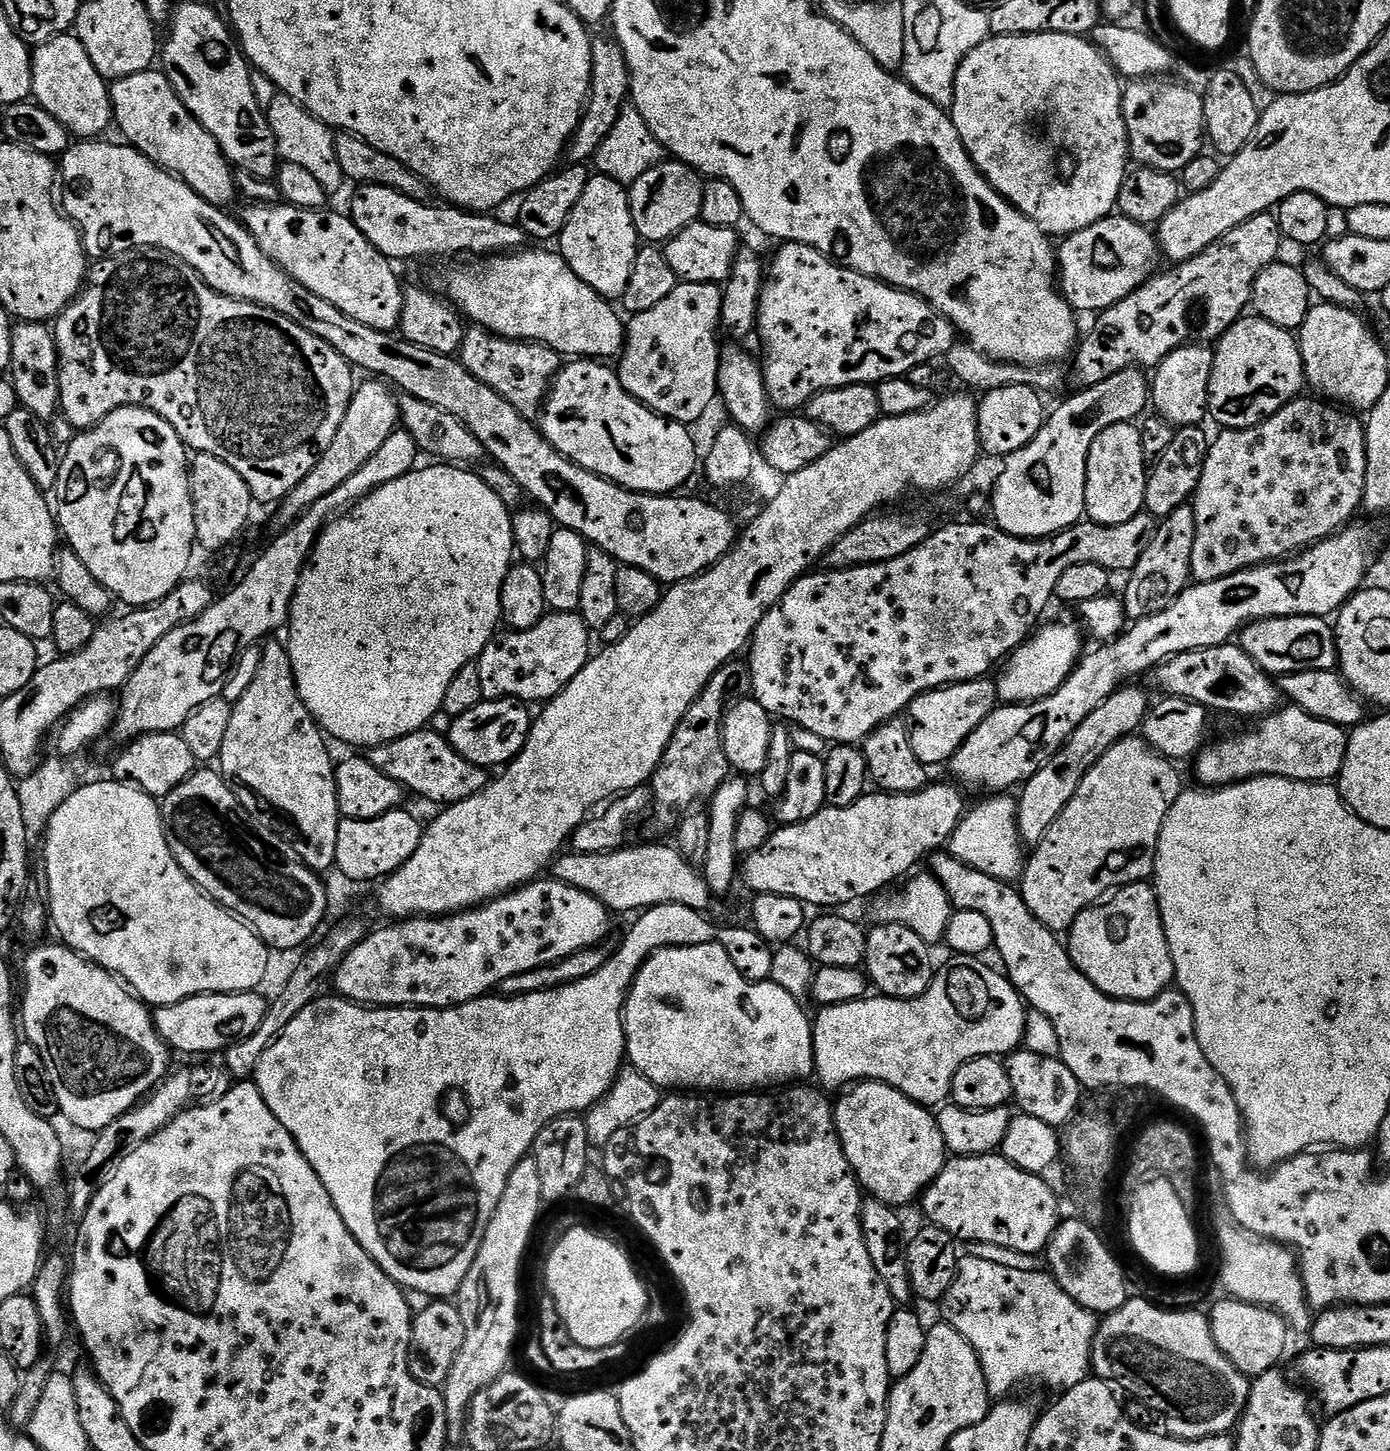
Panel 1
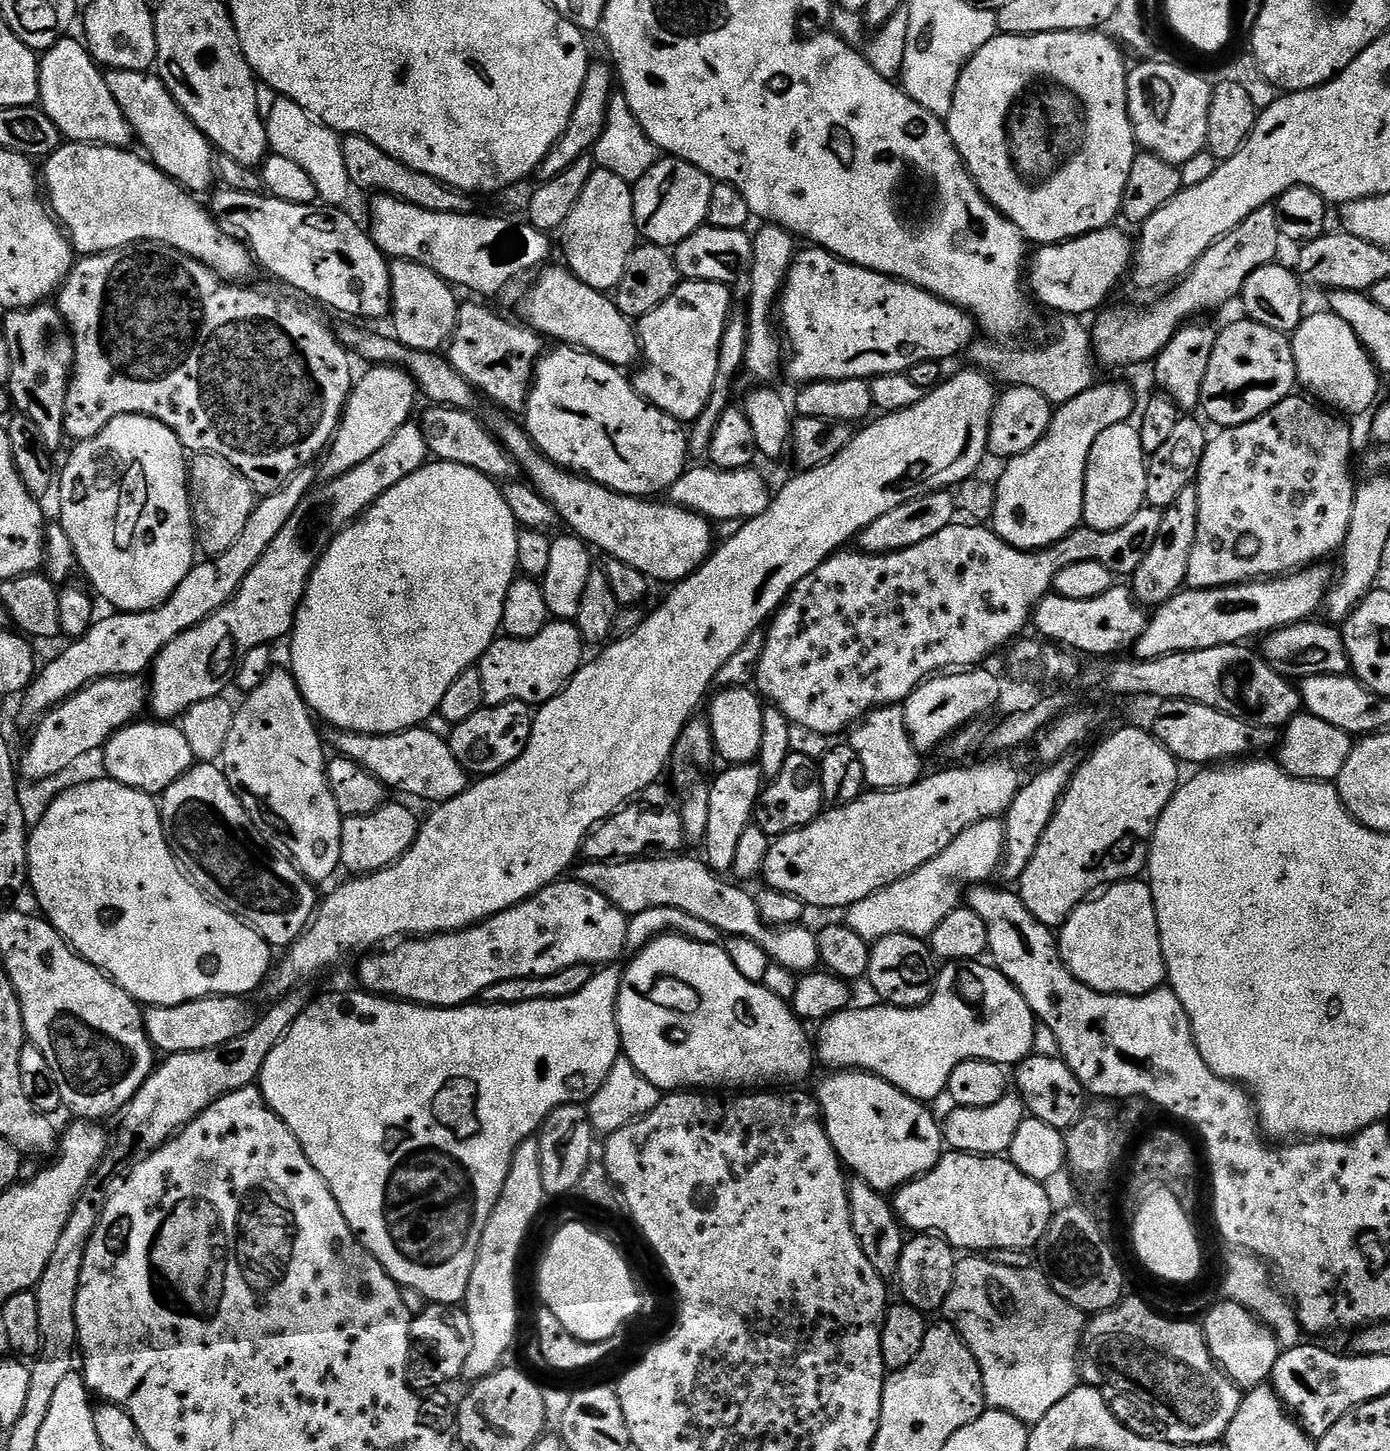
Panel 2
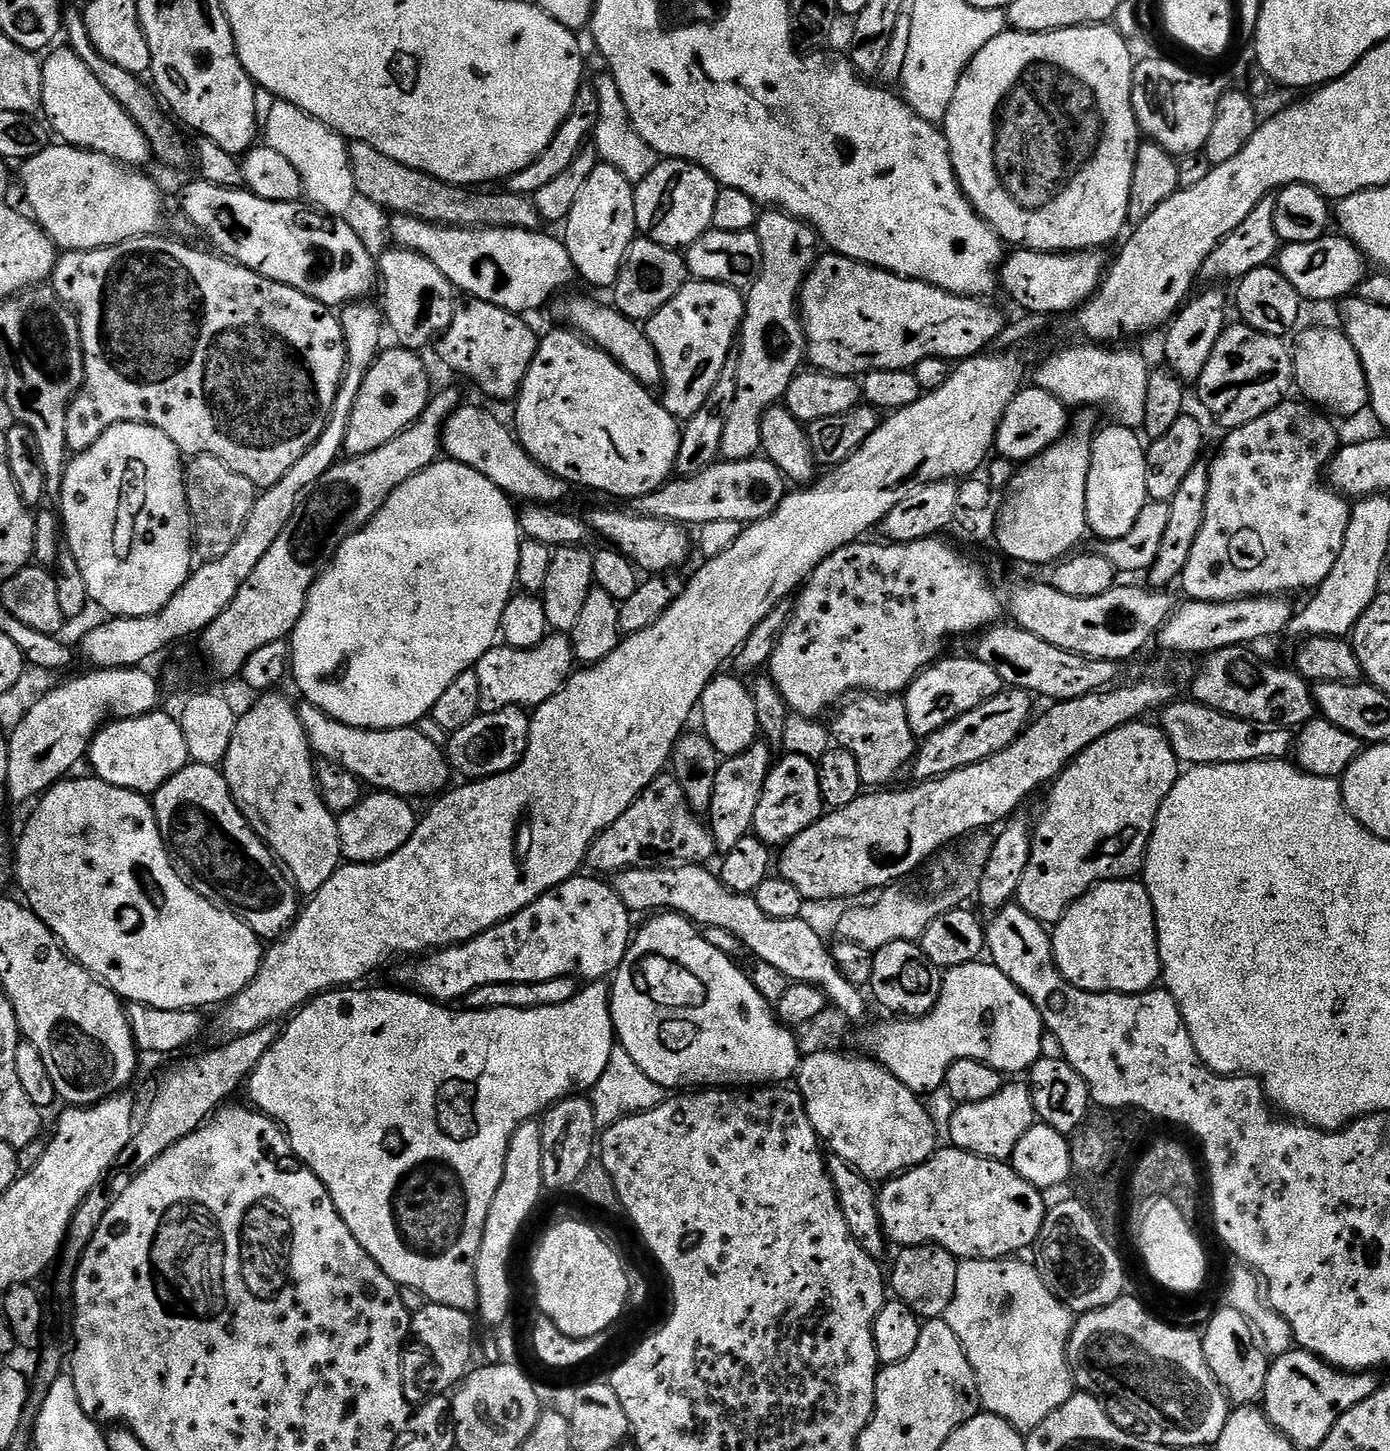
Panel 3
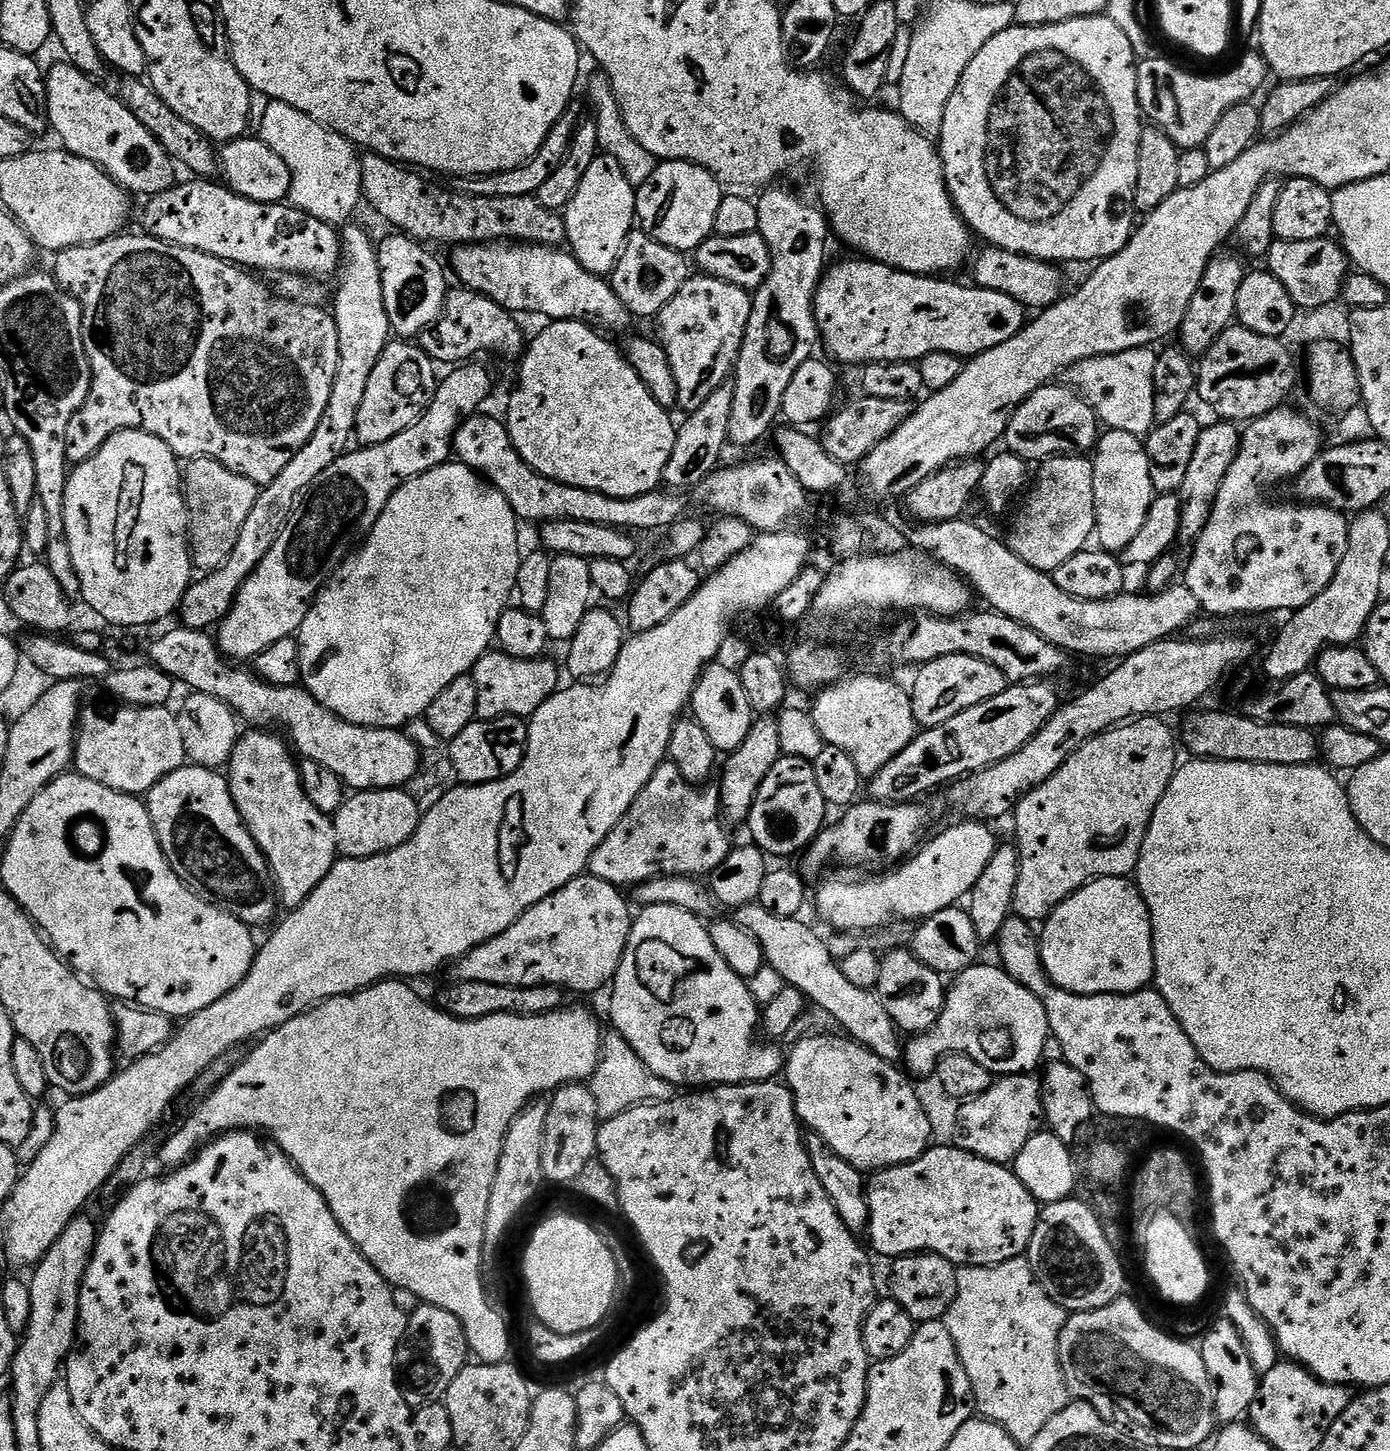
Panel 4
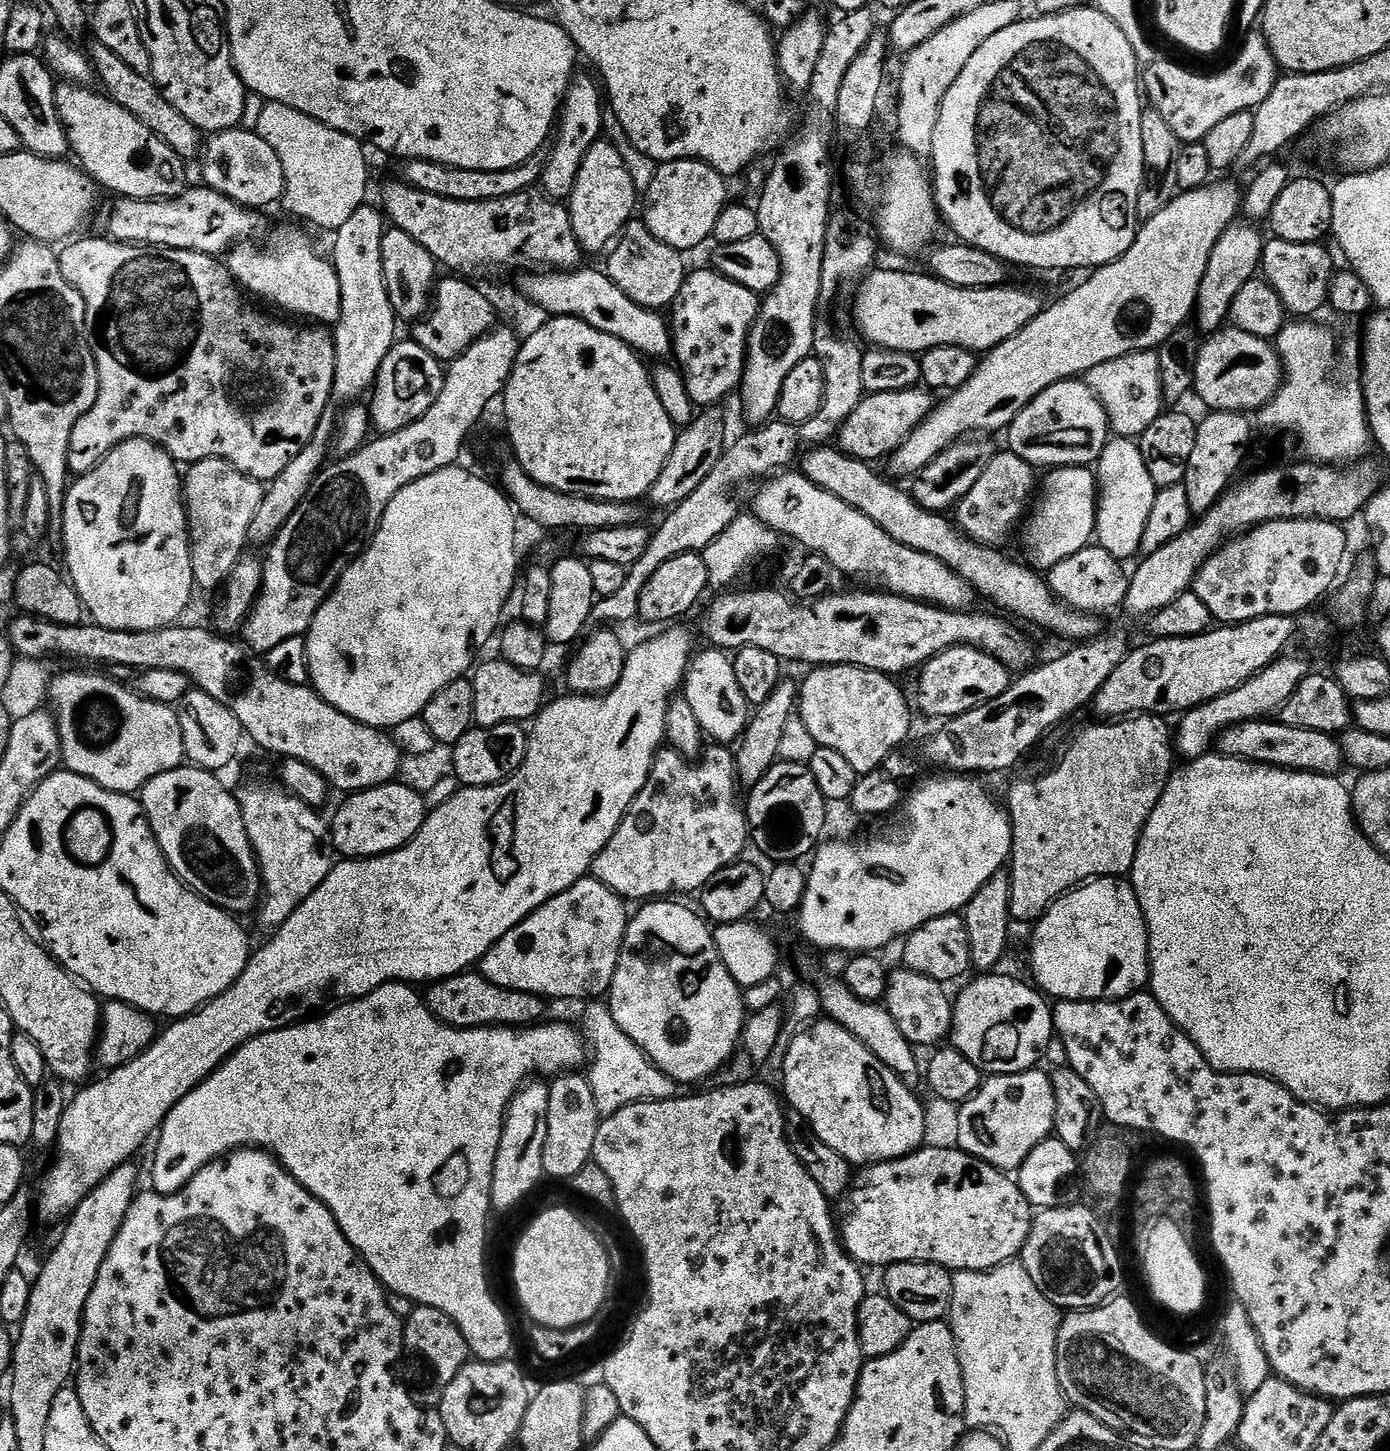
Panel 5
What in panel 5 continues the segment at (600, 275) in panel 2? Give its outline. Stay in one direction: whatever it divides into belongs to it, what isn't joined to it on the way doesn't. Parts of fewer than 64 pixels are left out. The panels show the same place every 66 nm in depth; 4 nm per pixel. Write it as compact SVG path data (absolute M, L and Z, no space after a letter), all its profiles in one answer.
M601 138L590 146L586 158L582 158L582 170L578 170L578 182L574 182L567 206L574 234L585 253L603 253L633 219L635 212L632 211L638 208L638 193L634 182L630 182L630 170L626 170L622 154L618 154L611 140Z

